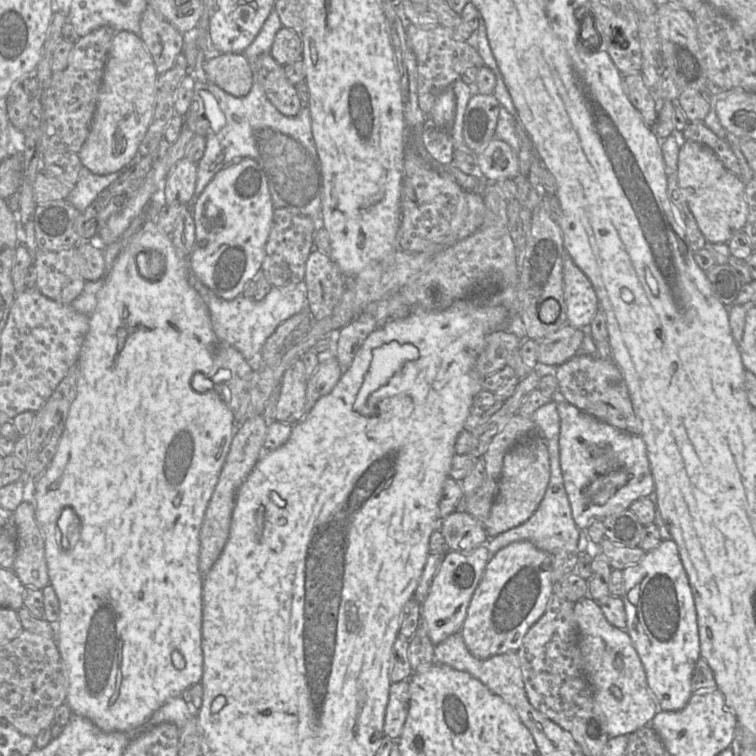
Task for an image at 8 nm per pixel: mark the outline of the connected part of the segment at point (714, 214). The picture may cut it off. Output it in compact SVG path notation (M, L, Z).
M685 141L679 149L677 180L707 243L727 244L736 233L742 231L748 216L746 184L729 171L710 148Z

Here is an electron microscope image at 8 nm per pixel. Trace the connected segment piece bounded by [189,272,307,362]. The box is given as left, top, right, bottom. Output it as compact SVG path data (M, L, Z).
M192 272L189 274L189 283L205 302L218 339L237 349L249 362L258 359L266 340L282 322L307 309L307 294L303 281L286 287L272 287L260 301L241 295L233 300L224 300L202 284Z

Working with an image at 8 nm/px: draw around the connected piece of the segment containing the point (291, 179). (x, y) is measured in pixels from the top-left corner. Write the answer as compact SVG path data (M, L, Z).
M209 80L207 86L207 93L215 98L225 116L226 125L217 133L209 127L205 152L197 163L194 199L201 195L220 170L242 158L251 158L258 163L267 179L274 209L283 208L309 217L315 231L323 228L323 178L312 134L309 107L302 104L296 116L287 117L270 103L259 82L254 82L249 93L243 97L234 97Z

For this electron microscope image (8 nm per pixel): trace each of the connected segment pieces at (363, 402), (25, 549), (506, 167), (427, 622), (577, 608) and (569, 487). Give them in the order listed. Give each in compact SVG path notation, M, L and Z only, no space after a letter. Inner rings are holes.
M392 341L374 349L372 354L368 375L353 404L354 411L364 416L376 412L376 407L369 403L382 402L387 398L376 396L377 387L389 381L395 372L398 373L403 362L418 359L419 350L412 344Z
M26 498L14 511L18 547L13 572L25 587L42 590L50 583L45 558L45 540L35 517L35 506Z
M493 138L476 157L482 176L487 181L515 179L519 174L518 153L500 139Z
M485 544L468 553L446 553L421 608L421 624L426 627L435 647L450 635L461 631L473 594L491 557L492 554Z
M590 596L574 603L574 614L583 670L608 735L629 735L642 727L650 726L659 708L648 687L644 667L627 631L611 625L605 618L599 602Z
M557 399L557 407L560 466L572 517L581 531L593 521L629 510L637 499L649 498L655 493L655 481L641 435L618 430L562 399Z

